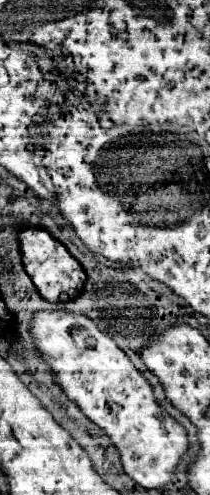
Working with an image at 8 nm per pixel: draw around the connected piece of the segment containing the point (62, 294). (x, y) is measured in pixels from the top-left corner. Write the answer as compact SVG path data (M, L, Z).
M37 226L21 228L19 230L19 248L21 248L25 272L31 276L39 294L47 302L69 302L69 298L73 300L79 294L79 290L85 284L85 272L83 272L81 264L69 254L69 250L57 238L53 238L47 230L37 228Z

